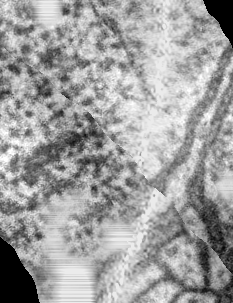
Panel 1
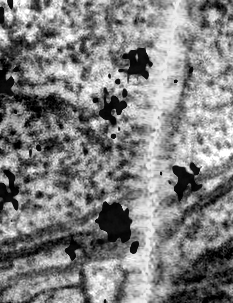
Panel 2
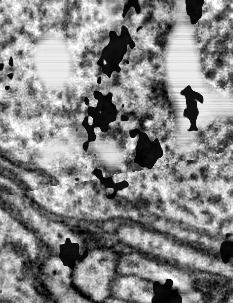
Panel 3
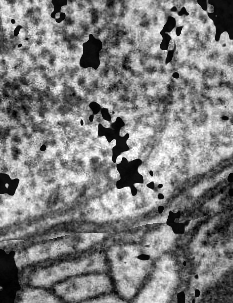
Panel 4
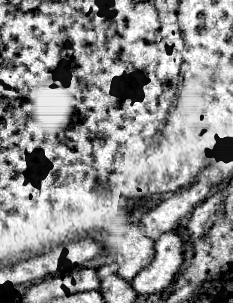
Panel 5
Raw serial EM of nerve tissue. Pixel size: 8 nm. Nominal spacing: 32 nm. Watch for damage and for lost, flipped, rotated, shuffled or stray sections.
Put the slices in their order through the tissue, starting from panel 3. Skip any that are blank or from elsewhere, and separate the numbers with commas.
3, 5, 4, 1, 2

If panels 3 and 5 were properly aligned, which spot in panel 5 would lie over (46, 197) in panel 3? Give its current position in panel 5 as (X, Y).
(183, 169)

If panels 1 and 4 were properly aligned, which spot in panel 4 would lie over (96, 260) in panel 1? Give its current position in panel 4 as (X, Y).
(24, 213)

